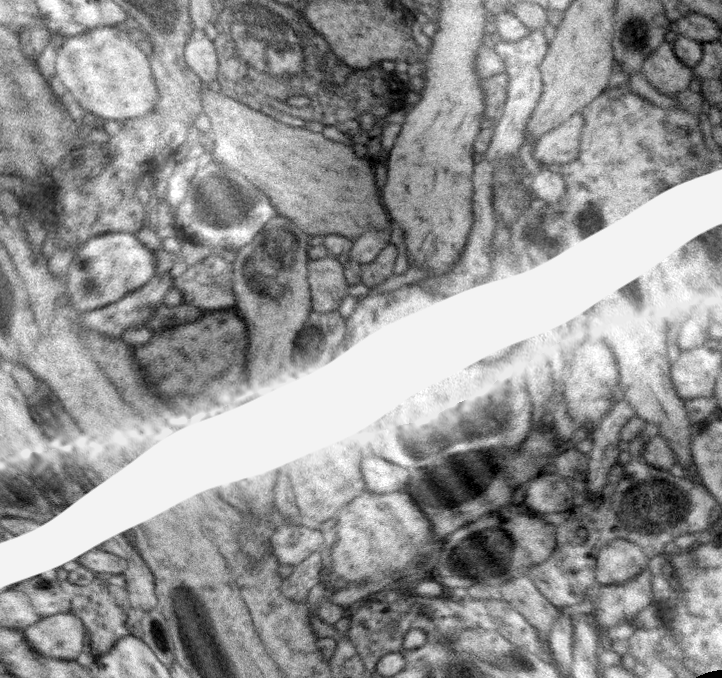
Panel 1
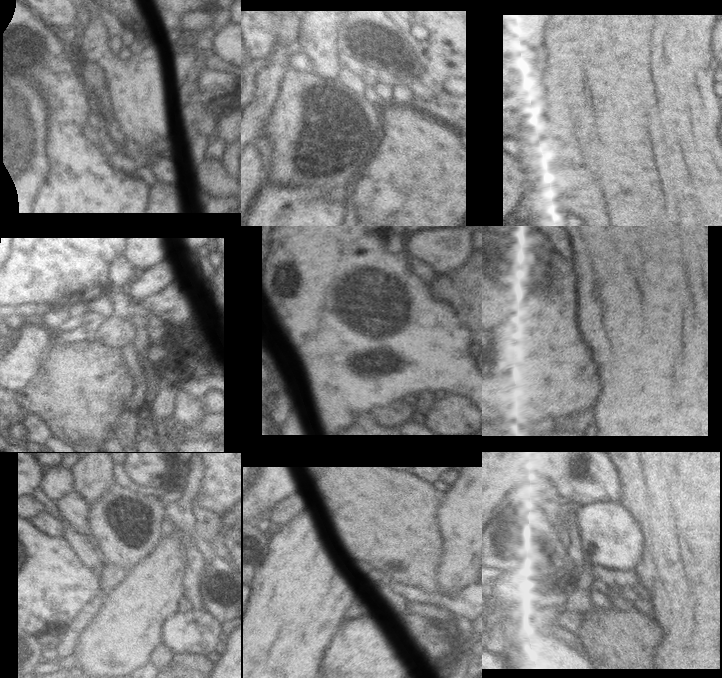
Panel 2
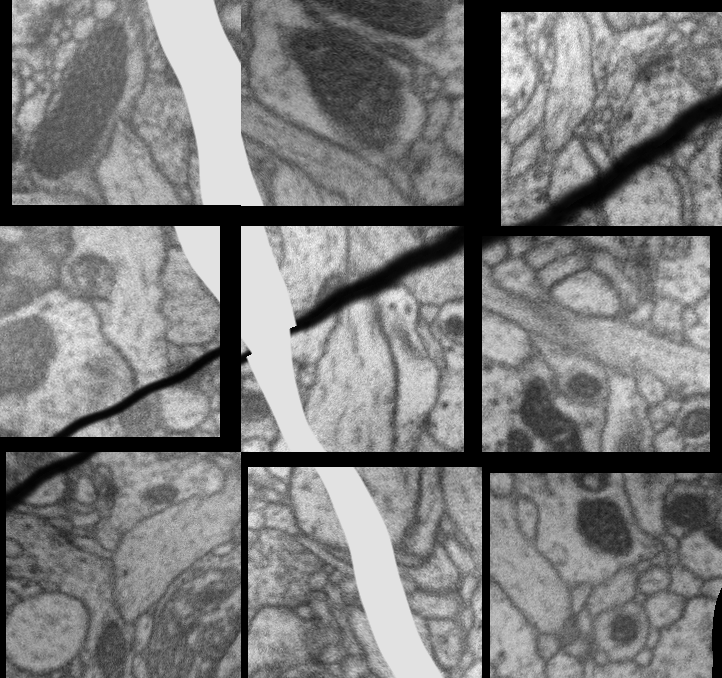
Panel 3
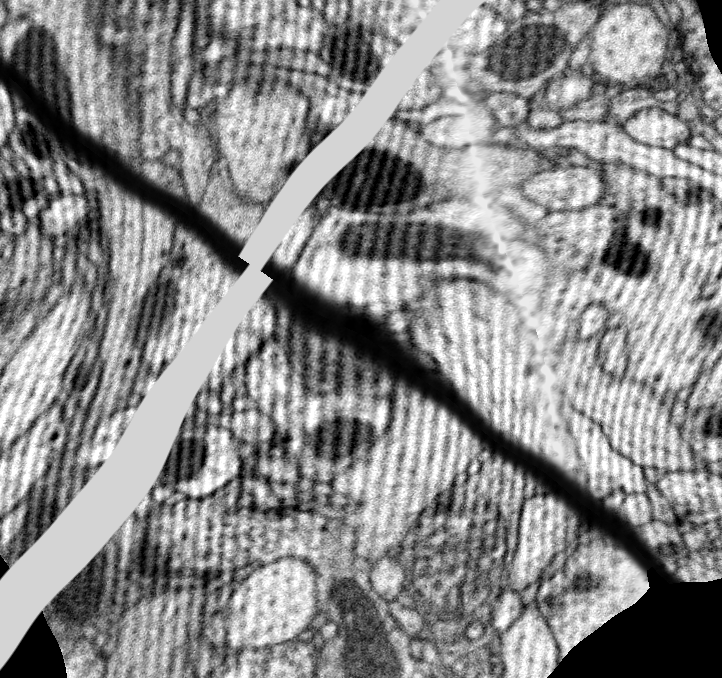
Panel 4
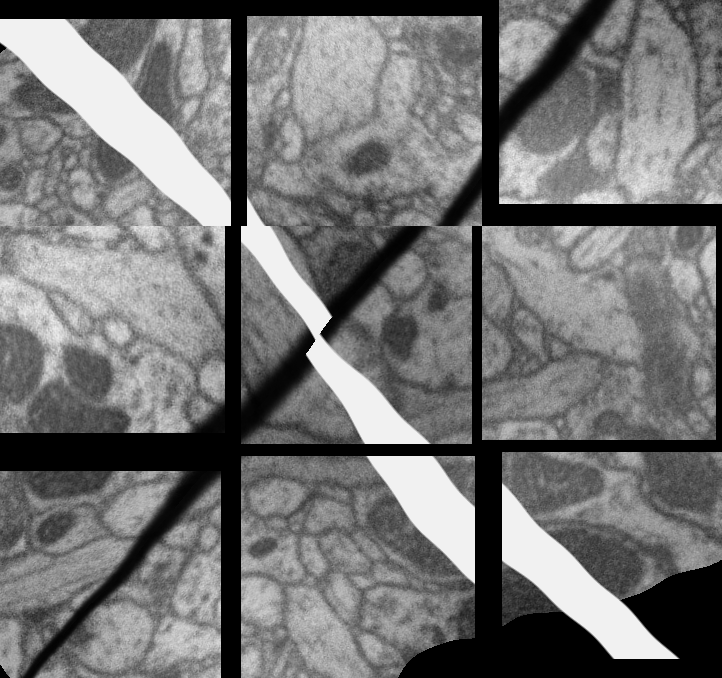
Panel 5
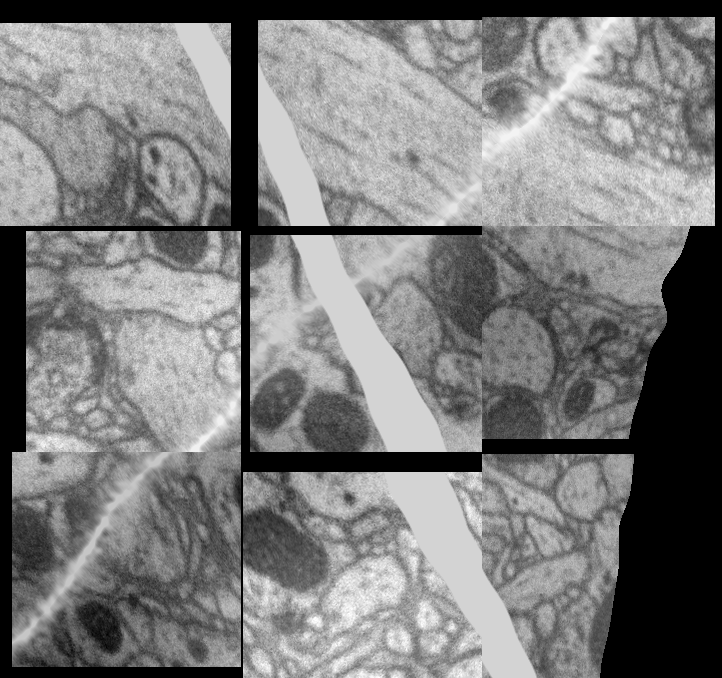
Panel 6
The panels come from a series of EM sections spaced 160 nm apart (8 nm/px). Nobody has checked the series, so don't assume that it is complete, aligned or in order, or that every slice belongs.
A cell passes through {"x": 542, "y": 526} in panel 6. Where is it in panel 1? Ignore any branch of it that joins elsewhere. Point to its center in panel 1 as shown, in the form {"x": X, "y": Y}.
{"x": 618, "y": 560}

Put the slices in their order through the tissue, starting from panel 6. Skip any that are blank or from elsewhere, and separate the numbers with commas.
6, 2, 1, 4, 3, 5

